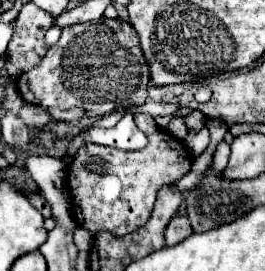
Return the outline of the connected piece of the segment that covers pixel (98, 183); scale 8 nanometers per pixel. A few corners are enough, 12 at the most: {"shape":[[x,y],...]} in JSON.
{"shape":[[134,118],[142,151],[90,143],[70,163],[74,219],[124,237],[192,167],[180,139]]}

